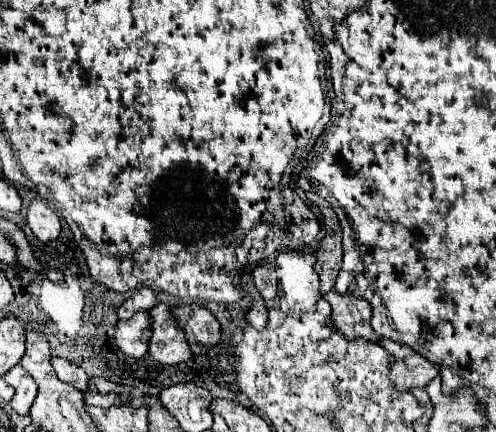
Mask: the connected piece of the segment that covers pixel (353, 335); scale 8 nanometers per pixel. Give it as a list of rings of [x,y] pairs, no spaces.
[[[330,290],[324,294],[324,300],[332,306],[332,322],[334,326],[348,336],[348,340],[366,338],[372,342],[380,342],[382,338],[372,330],[370,316],[372,308],[370,302],[354,296],[354,294],[338,294],[336,290]]]

